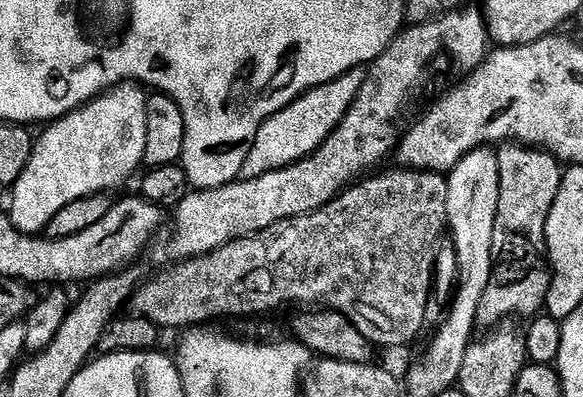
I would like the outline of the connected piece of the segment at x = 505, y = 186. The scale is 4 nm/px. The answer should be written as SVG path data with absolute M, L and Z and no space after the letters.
M504 142L498 147L497 168L501 184L497 220L493 224L493 268L489 288L485 288L485 296L481 296L481 308L477 308L477 323L483 328L498 326L500 322L514 318L523 320L523 317L538 315L544 309L551 287L545 224L553 200L557 200L564 172L559 159L546 150L518 142Z

